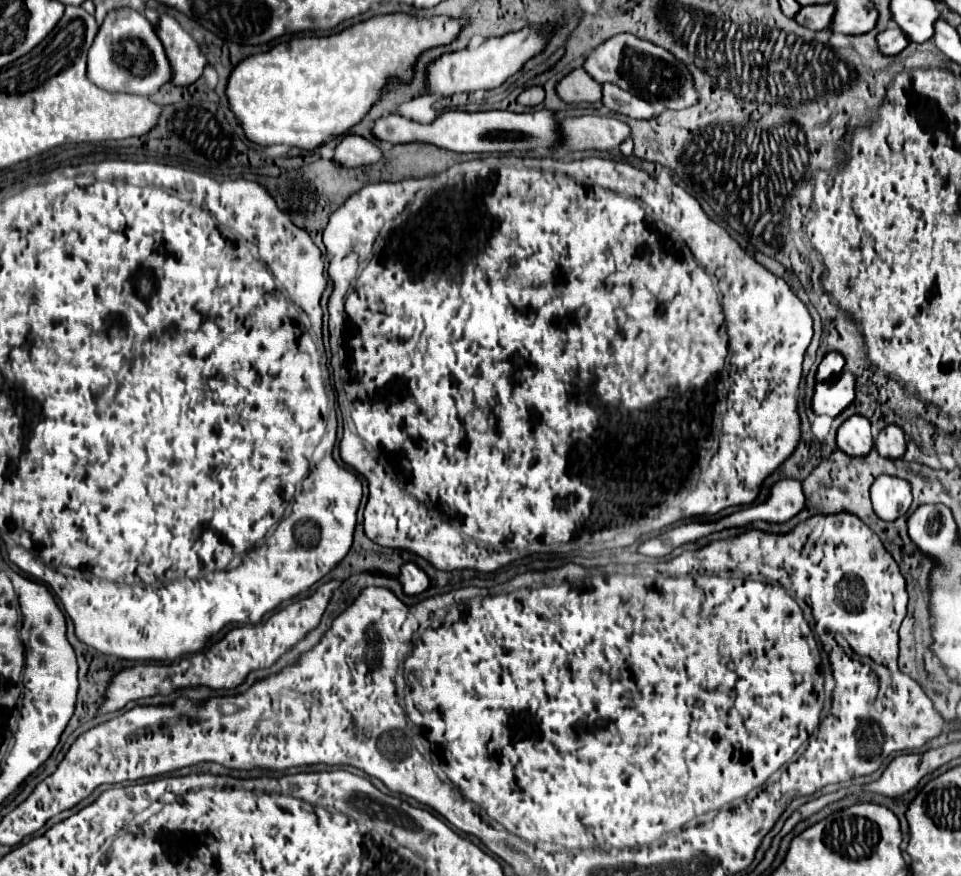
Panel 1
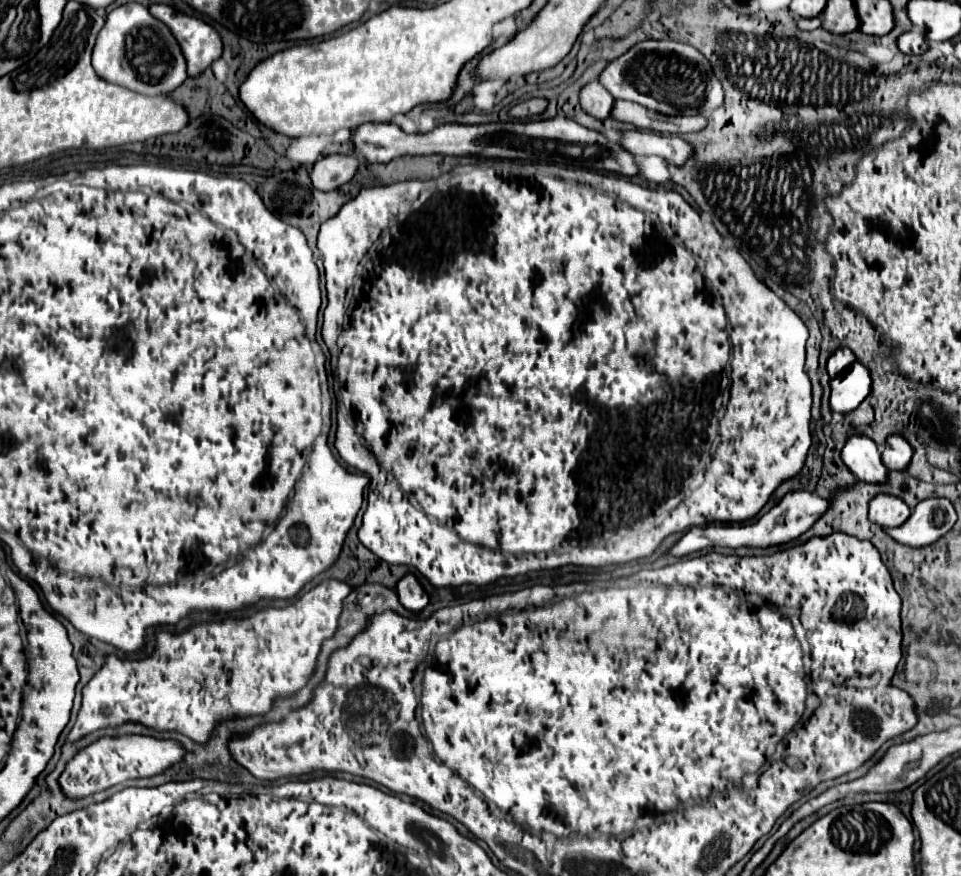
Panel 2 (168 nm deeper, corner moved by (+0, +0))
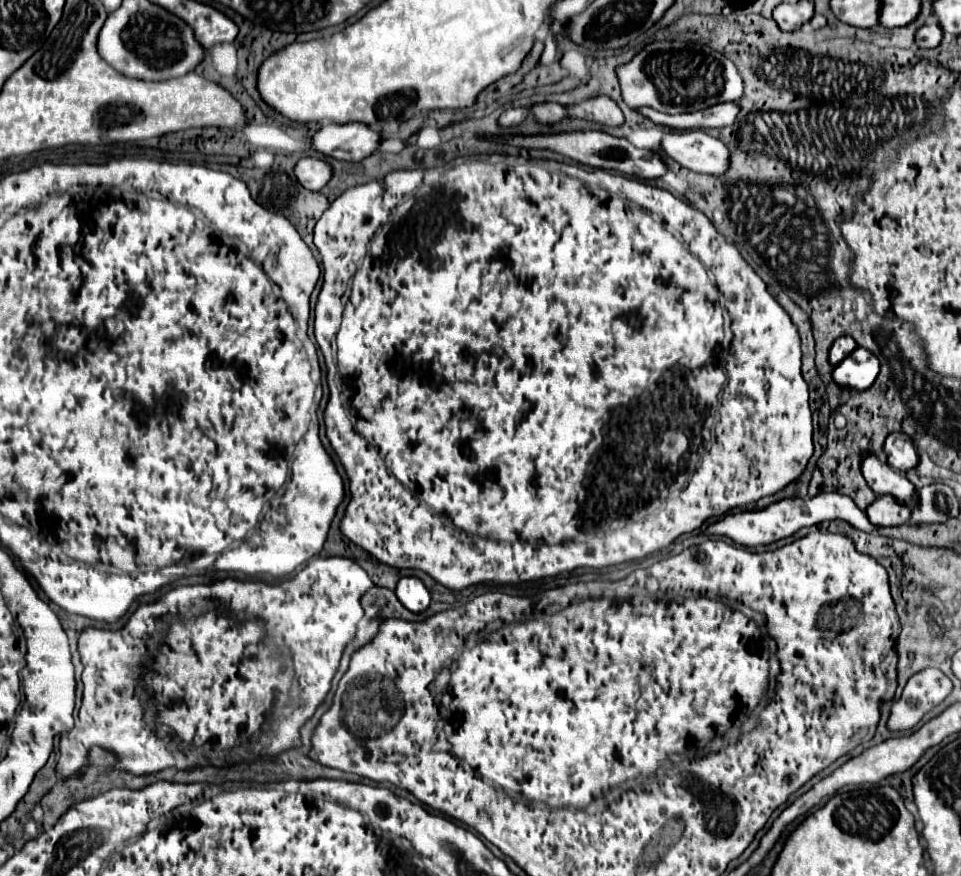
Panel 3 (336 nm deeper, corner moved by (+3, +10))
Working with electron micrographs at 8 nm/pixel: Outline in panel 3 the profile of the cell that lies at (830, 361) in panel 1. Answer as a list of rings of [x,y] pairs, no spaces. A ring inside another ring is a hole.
[[[839,337],[833,341],[831,351],[829,351],[829,363],[831,365],[839,365],[839,361],[843,361],[843,357],[851,355],[855,351],[857,343],[853,341],[853,337]]]

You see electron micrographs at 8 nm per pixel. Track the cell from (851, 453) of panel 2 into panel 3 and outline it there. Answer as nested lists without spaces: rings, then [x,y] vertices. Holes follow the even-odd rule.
[[[863,455],[861,461],[861,469],[863,469],[863,477],[867,481],[867,485],[883,495],[883,493],[891,493],[899,503],[907,503],[911,497],[917,499],[915,487],[907,481],[907,477],[903,473],[897,473],[895,469],[891,469],[891,465],[883,463],[877,455]]]

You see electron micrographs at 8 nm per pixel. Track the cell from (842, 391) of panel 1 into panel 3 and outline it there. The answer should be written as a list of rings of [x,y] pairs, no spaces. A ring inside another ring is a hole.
[[[857,347],[855,353],[845,357],[835,369],[833,369],[833,381],[841,389],[851,389],[851,391],[865,391],[867,387],[873,385],[875,377],[879,373],[879,361],[877,357],[863,349]]]

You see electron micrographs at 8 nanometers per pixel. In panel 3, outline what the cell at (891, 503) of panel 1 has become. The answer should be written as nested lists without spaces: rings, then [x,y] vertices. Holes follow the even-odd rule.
[[[889,493],[883,497],[877,497],[867,507],[869,521],[875,525],[881,525],[881,527],[903,525],[909,521],[909,515],[911,515],[911,509],[907,505],[899,505],[899,501],[893,501],[893,497]]]

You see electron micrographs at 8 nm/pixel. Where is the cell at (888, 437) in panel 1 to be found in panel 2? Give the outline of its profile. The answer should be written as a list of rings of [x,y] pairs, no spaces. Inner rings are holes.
[[[890,435],[886,439],[886,449],[882,453],[882,461],[890,471],[906,471],[912,459],[912,447],[902,435]]]

